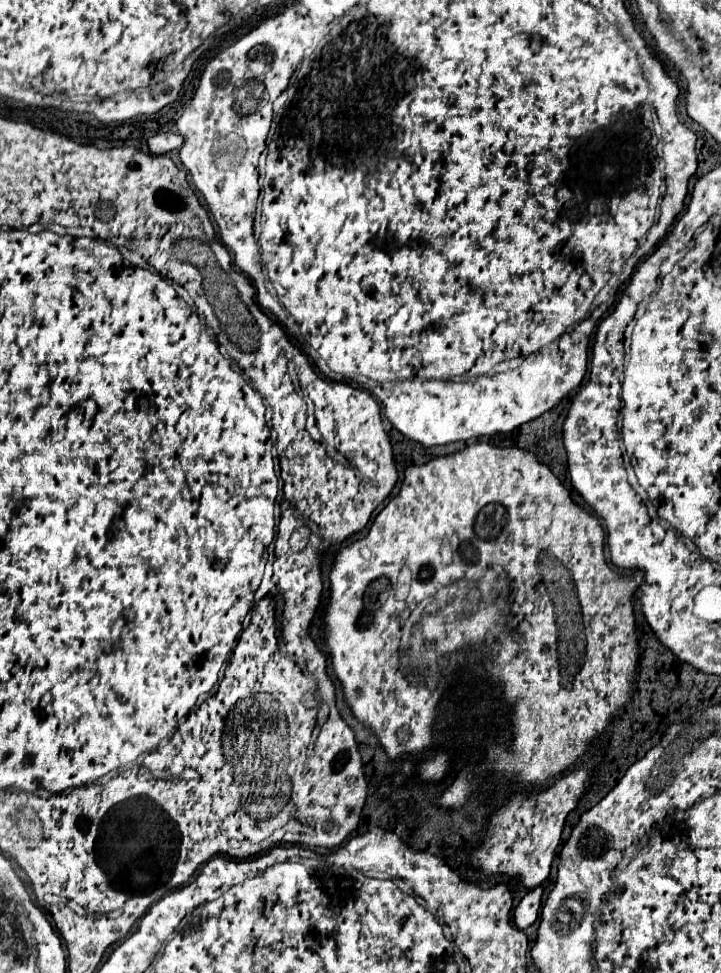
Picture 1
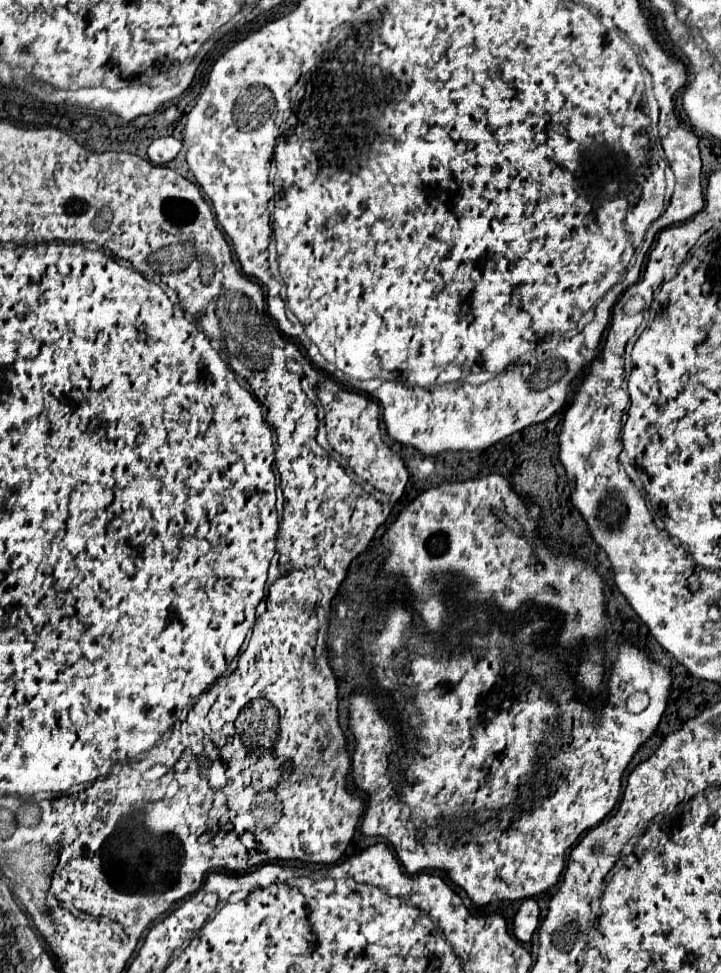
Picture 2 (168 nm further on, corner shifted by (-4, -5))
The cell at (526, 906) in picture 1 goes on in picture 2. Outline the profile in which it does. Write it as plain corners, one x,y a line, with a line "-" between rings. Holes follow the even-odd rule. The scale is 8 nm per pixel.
528,898
522,902
518,914
514,916
514,936
520,942
528,942
534,934
534,930
538,928
540,922
540,908
536,904
536,900

